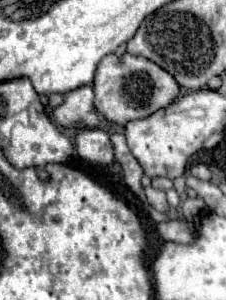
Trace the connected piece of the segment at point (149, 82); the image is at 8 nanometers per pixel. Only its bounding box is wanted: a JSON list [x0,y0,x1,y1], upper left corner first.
[95,54,179,126]

